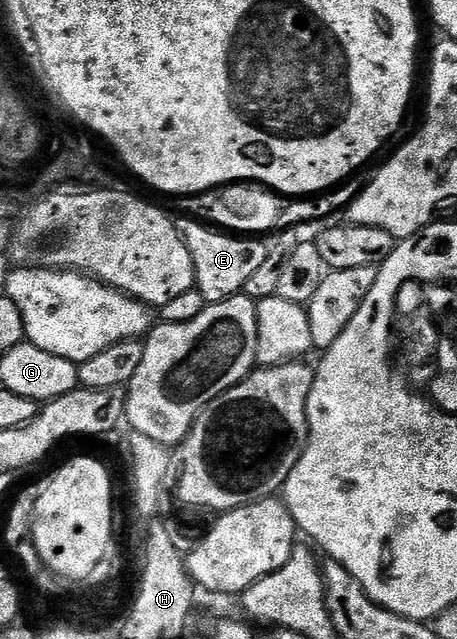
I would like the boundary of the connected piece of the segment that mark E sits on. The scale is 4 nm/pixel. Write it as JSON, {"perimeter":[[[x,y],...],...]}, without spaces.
{"perimeter":[[[184,217],[178,223],[184,244],[190,249],[196,274],[195,290],[202,293],[205,304],[221,303],[241,294],[251,275],[266,261],[269,244],[260,237],[241,237],[236,233],[225,233],[205,225],[199,218]]]}

